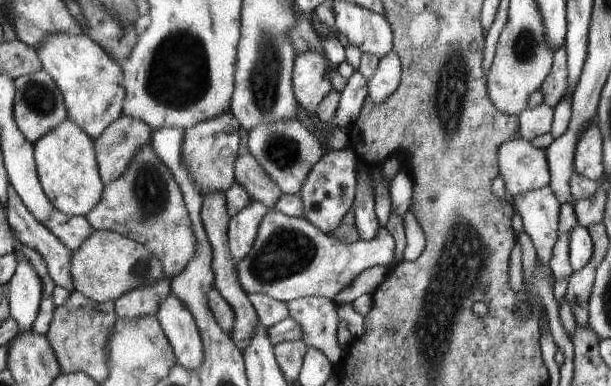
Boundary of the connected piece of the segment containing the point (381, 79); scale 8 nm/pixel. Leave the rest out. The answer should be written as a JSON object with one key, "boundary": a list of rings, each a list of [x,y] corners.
{"boundary":[[[394,50],[379,60],[374,76],[367,80],[367,91],[370,99],[381,103],[398,88],[401,79],[401,60]]]}

